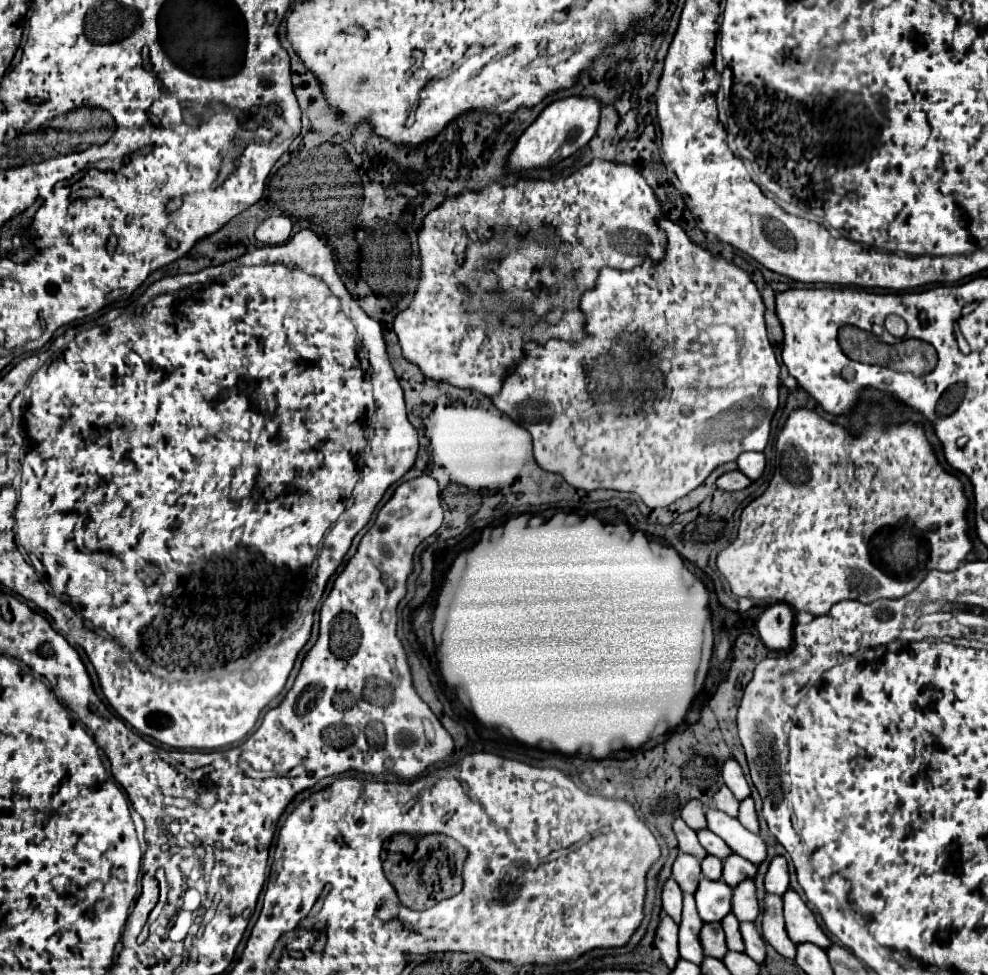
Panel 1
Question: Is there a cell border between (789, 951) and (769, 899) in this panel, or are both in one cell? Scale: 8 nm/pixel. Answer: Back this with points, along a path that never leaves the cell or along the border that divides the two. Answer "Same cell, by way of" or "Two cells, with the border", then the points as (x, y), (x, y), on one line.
Same cell, by way of (771, 926)

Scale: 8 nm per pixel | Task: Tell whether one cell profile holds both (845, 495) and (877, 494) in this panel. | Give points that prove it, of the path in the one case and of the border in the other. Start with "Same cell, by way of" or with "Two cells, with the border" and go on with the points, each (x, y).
Same cell, by way of (872, 501), (876, 495)

